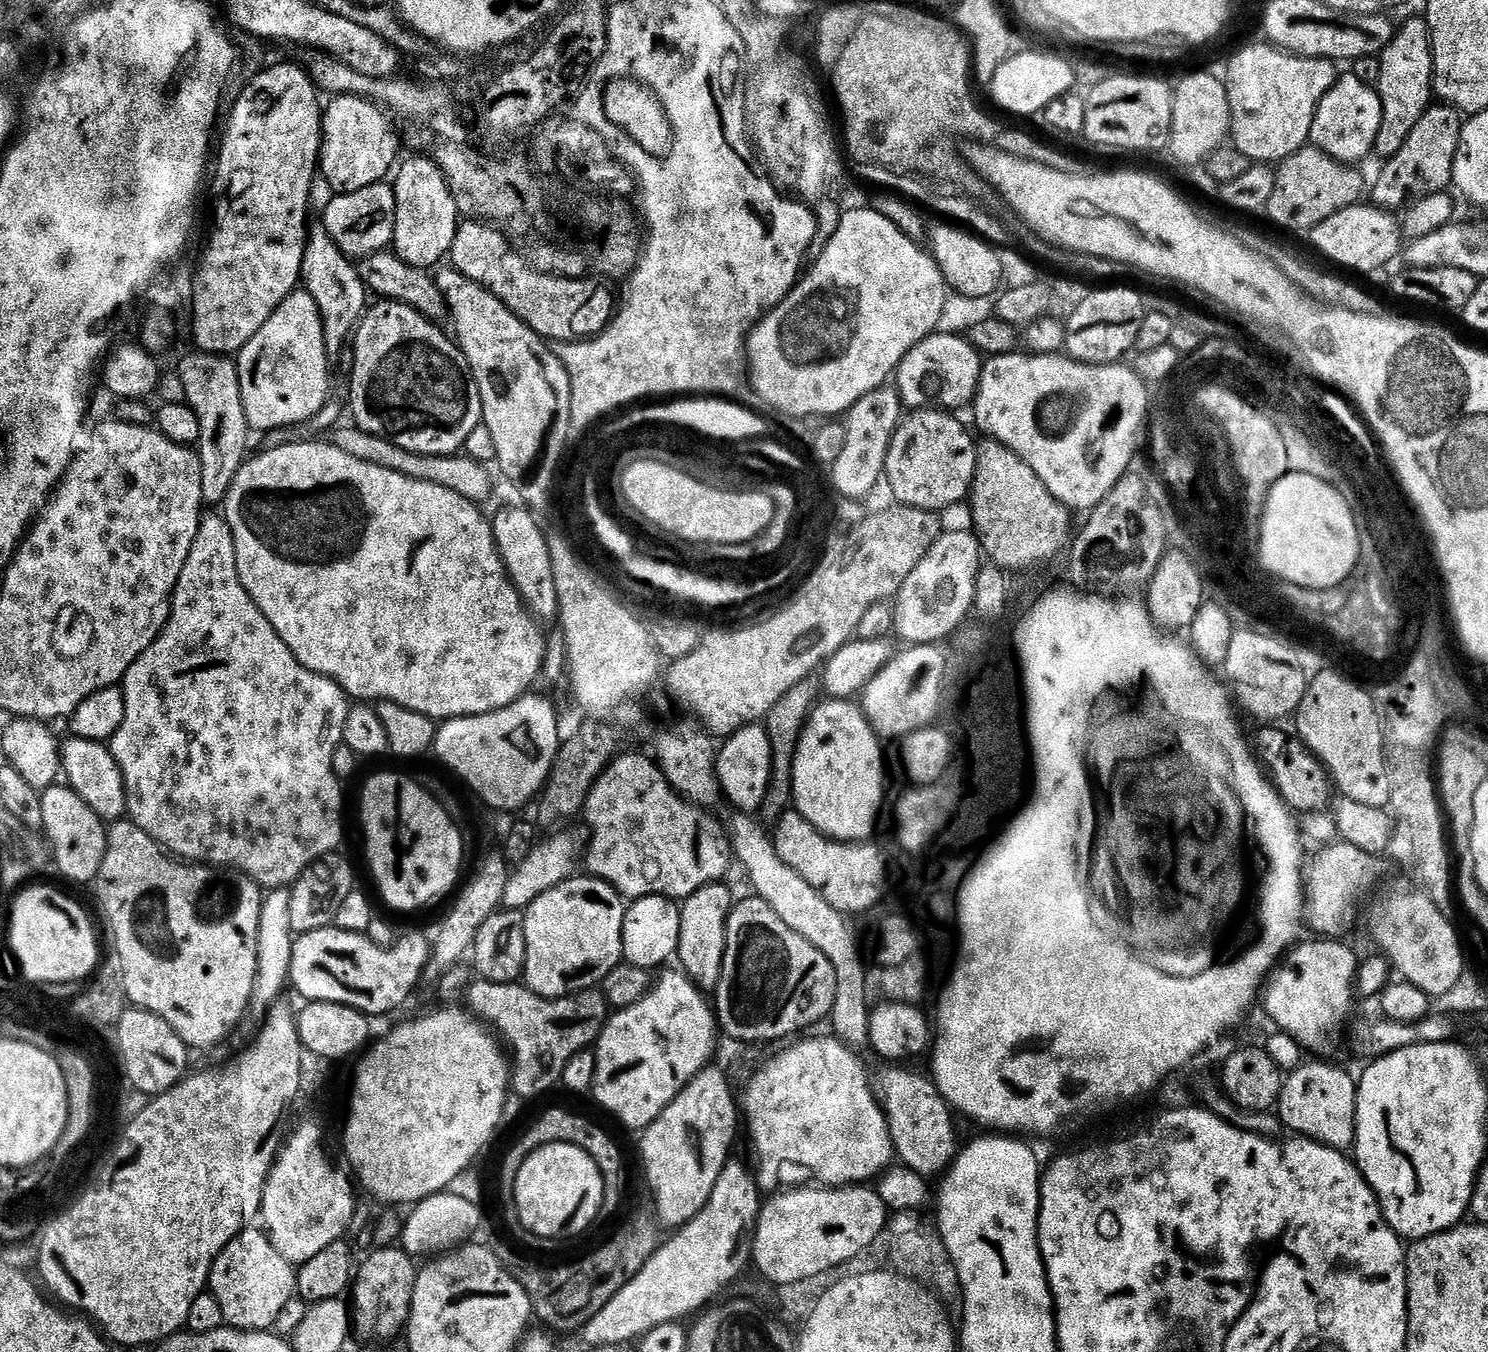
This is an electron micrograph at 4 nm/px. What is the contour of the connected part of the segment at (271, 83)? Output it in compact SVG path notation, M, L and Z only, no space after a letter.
M288 62L284 64L276 64L264 72L254 75L247 81L245 87L233 101L233 108L228 116L224 134L220 142L220 148L216 150L216 156L221 160L232 160L232 144L236 142L244 142L248 148L254 148L254 160L260 160L259 172L256 175L254 186L250 190L239 196L238 199L229 201L227 206L220 214L220 218L213 228L206 248L200 260L200 268L196 270L195 281L196 291L193 298L194 312L190 329L190 336L196 339L195 347L201 352L214 353L216 355L233 355L239 353L245 344L250 342L252 338L266 324L270 317L276 312L278 306L285 301L292 292L297 291L301 283L301 266L305 258L305 246L308 244L310 235L310 223L308 224L308 199L312 196L312 183L315 182L316 176L318 180L318 165L320 163L320 145L322 143L322 104L320 108L321 93L317 91L315 85L312 84L311 78L307 71L301 66L298 67Z

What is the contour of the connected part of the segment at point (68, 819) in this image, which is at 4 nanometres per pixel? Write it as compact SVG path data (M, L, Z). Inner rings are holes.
M53 786L39 793L42 832L50 845L54 867L76 884L88 884L100 875L100 867L108 849L108 828L100 815L72 788Z

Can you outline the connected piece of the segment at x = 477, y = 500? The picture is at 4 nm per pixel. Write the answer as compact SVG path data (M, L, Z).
M338 426L331 429L328 434L328 442L360 461L382 466L383 469L394 470L395 473L404 474L418 481L434 482L435 485L445 486L448 490L454 490L460 497L464 497L475 504L482 504L488 494L486 466L481 461L476 460L475 457L467 455L464 457L464 454L451 456L418 455L402 450L401 447L394 446L388 439L362 431L358 427L344 427Z

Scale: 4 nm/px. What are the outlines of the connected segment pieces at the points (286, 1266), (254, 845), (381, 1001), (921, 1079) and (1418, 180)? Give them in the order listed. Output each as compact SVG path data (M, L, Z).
M245 1230L234 1237L220 1253L210 1277L210 1292L215 1296L221 1306L225 1321L241 1332L267 1332L277 1327L283 1307L297 1295L298 1272L297 1269L270 1242L267 1232L263 1230Z
M205 515L201 519L196 541L176 583L168 622L156 641L132 663L122 681L122 691L128 709L122 726L110 741L110 747L124 772L130 816L132 812L131 819L134 823L173 857L184 862L244 872L261 889L271 890L288 888L295 884L311 864L339 849L336 847L344 840L344 792L340 789L343 788L342 782L334 774L332 759L334 750L344 744L350 697L336 681L302 666L290 646L282 642L274 626L270 626L268 619L258 610L240 581L236 569L234 534L223 515Z
M335 926L323 928L295 937L290 984L305 996L305 1001L345 1004L379 1018L407 1002L416 984L421 983L431 953L432 945L420 930L413 936L401 935L393 947L379 948L367 935Z
M896 1064L886 1067L880 1074L884 1111L880 1113L879 1119L888 1117L889 1131L896 1135L893 1139L895 1153L904 1160L905 1167L922 1175L944 1171L960 1154L951 1104L929 1075L902 1070L900 1068L903 1067Z
M1432 106L1410 130L1404 145L1394 155L1387 157L1384 169L1380 172L1380 181L1376 184L1372 196L1377 205L1389 210L1407 209L1417 200L1430 194L1445 191L1452 184L1454 158L1460 145L1460 131L1464 128L1461 113L1451 106Z

